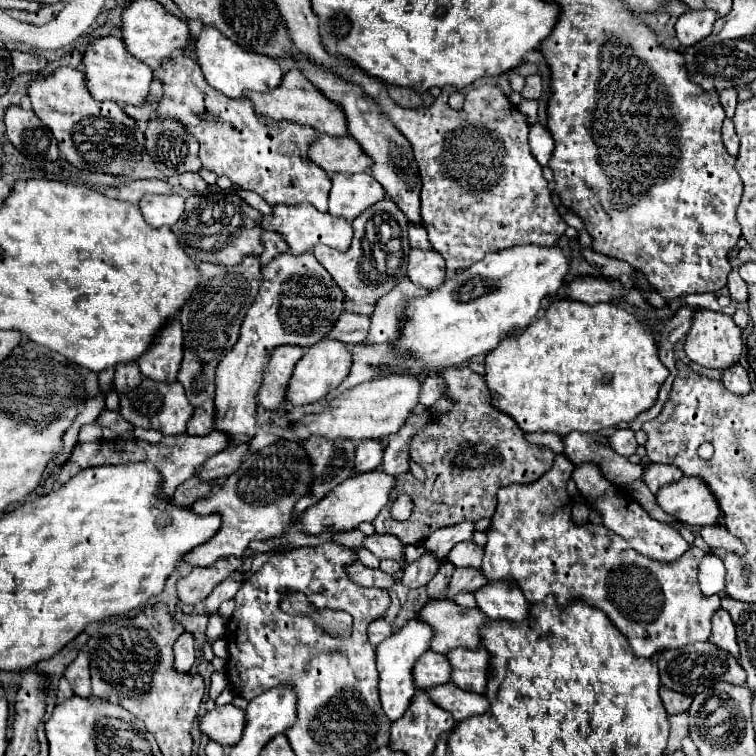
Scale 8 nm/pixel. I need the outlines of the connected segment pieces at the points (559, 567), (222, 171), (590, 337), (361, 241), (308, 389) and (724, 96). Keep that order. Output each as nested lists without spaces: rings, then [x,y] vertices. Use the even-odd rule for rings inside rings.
[[[555,455],[553,467],[529,485],[501,487],[497,499],[497,511],[487,529],[487,545],[483,557],[483,573],[489,581],[505,579],[507,575],[521,587],[529,603],[539,603],[547,595],[555,595],[559,605],[567,605],[573,599],[583,599],[593,607],[599,607],[611,623],[627,637],[637,657],[651,657],[663,649],[685,647],[693,641],[707,641],[711,631],[711,617],[721,607],[719,597],[707,597],[699,589],[697,567],[705,551],[691,545],[691,549],[673,563],[653,561],[635,549],[627,549],[627,541],[609,531],[605,525],[575,525],[571,521],[571,499],[565,485],[573,473],[573,463],[565,455]]]
[[[185,51],[177,53],[159,69],[155,69],[153,77],[159,79],[163,85],[163,99],[159,101],[157,117],[179,121],[199,141],[199,159],[205,169],[217,173],[219,177],[229,177],[237,187],[255,191],[271,207],[277,203],[291,205],[307,201],[317,211],[327,211],[331,179],[325,171],[321,171],[321,167],[305,159],[309,143],[317,137],[313,129],[289,125],[287,131],[285,123],[261,123],[247,97],[231,99],[209,87],[197,59],[193,55],[187,55]],[[295,129],[299,131],[301,139],[297,141],[301,143],[295,143]]]
[[[553,301],[543,319],[533,321],[519,335],[507,335],[497,349],[487,353],[485,383],[491,393],[491,405],[507,413],[523,433],[553,431],[565,437],[571,431],[595,433],[605,427],[615,427],[621,421],[633,421],[639,413],[653,407],[657,391],[669,371],[657,355],[657,341],[639,319],[615,303],[587,305],[581,301]]]
[[[385,197],[373,207],[365,209],[353,221],[353,241],[347,251],[337,251],[327,245],[313,247],[317,261],[331,273],[335,283],[345,291],[345,311],[357,315],[371,315],[377,299],[391,291],[405,275],[405,259],[409,259],[409,241],[407,241],[407,217],[401,213],[393,199]]]
[[[325,339],[305,349],[305,355],[297,361],[293,375],[289,379],[289,385],[285,391],[285,403],[281,409],[291,411],[297,405],[309,405],[325,399],[327,393],[339,387],[339,383],[349,375],[349,369],[351,369],[351,353],[349,353],[349,347],[345,347],[345,343]]]
[[[725,89],[725,91],[719,93],[719,99],[721,99],[721,105],[723,105],[727,117],[733,117],[735,107],[737,107],[737,91],[735,89]]]

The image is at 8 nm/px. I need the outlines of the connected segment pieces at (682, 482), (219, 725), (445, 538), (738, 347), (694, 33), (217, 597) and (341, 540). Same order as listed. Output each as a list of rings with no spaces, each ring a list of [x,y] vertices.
[[[683,477],[677,483],[665,485],[655,495],[655,501],[665,513],[677,517],[687,527],[715,525],[721,517],[717,501],[701,479]]]
[[[221,705],[215,707],[213,711],[207,711],[205,717],[199,721],[199,731],[201,735],[207,735],[211,741],[231,747],[237,743],[245,727],[245,711],[241,711],[235,705]]]
[[[463,522],[457,524],[457,527],[445,527],[441,531],[433,532],[429,538],[427,538],[423,545],[426,552],[434,553],[435,559],[439,563],[445,563],[447,557],[449,557],[449,551],[455,547],[455,543],[459,541],[469,540],[475,531],[473,522]]]
[[[701,309],[693,313],[691,319],[691,329],[689,335],[685,337],[685,353],[687,357],[703,367],[709,369],[725,369],[733,363],[737,363],[739,355],[743,353],[743,341],[741,341],[741,329],[733,323],[733,319],[721,311],[711,311],[711,309]]]
[[[687,11],[679,17],[675,29],[677,29],[677,39],[681,43],[681,47],[691,47],[695,43],[699,43],[701,39],[705,39],[715,23],[715,15],[713,11]]]
[[[233,573],[233,575],[227,577],[225,581],[221,581],[221,583],[217,585],[217,589],[211,591],[209,599],[205,599],[205,613],[207,613],[207,615],[213,615],[223,601],[233,599],[235,593],[239,591],[241,583],[243,583],[243,581],[241,581],[241,573]]]
[[[355,529],[350,532],[340,532],[335,534],[332,541],[353,550],[355,547],[362,545],[363,539],[365,539],[365,537],[366,536],[361,533],[361,531]]]

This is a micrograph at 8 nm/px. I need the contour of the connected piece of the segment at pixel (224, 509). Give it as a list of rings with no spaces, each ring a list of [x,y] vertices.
[[[279,441],[253,455],[249,455],[241,467],[225,479],[225,483],[215,485],[205,497],[191,505],[195,515],[221,515],[219,531],[207,541],[189,551],[183,557],[185,563],[193,567],[211,567],[217,559],[235,555],[241,557],[249,541],[265,541],[279,537],[287,525],[291,525],[291,509],[295,501],[309,493],[311,471],[309,459],[305,459],[305,449],[297,441]]]

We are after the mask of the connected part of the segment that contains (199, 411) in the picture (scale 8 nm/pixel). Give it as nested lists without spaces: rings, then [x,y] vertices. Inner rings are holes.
[[[205,401],[193,411],[193,417],[187,423],[187,435],[207,435],[213,427],[213,401]]]

